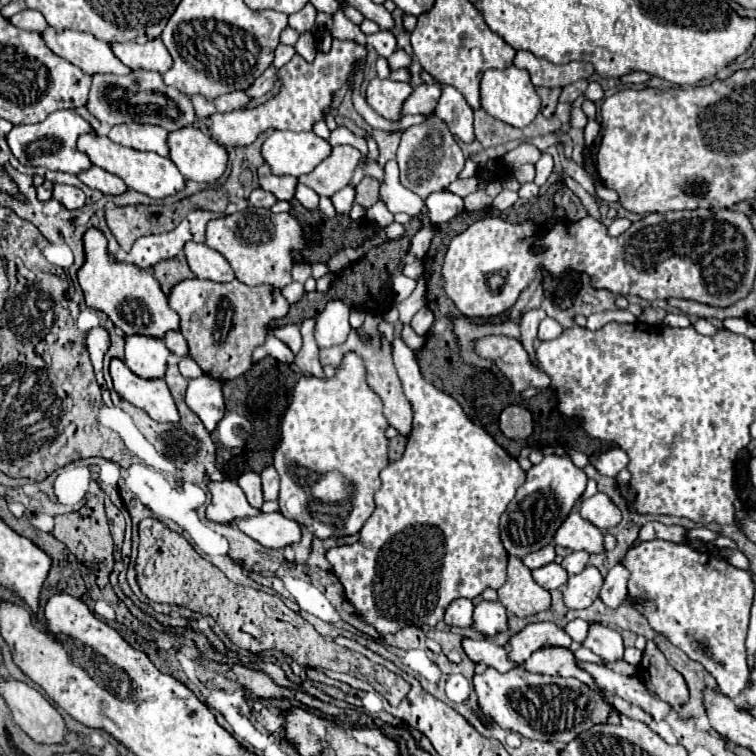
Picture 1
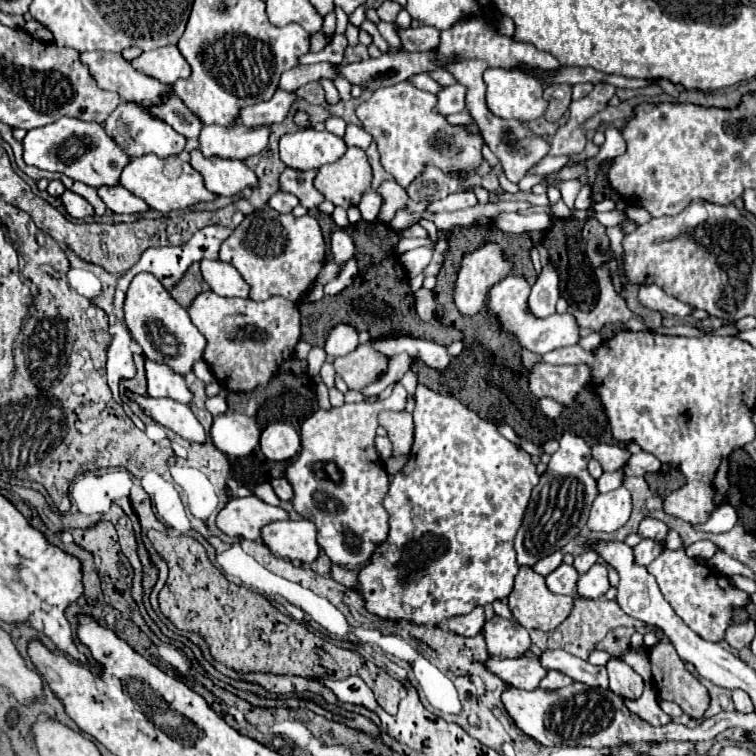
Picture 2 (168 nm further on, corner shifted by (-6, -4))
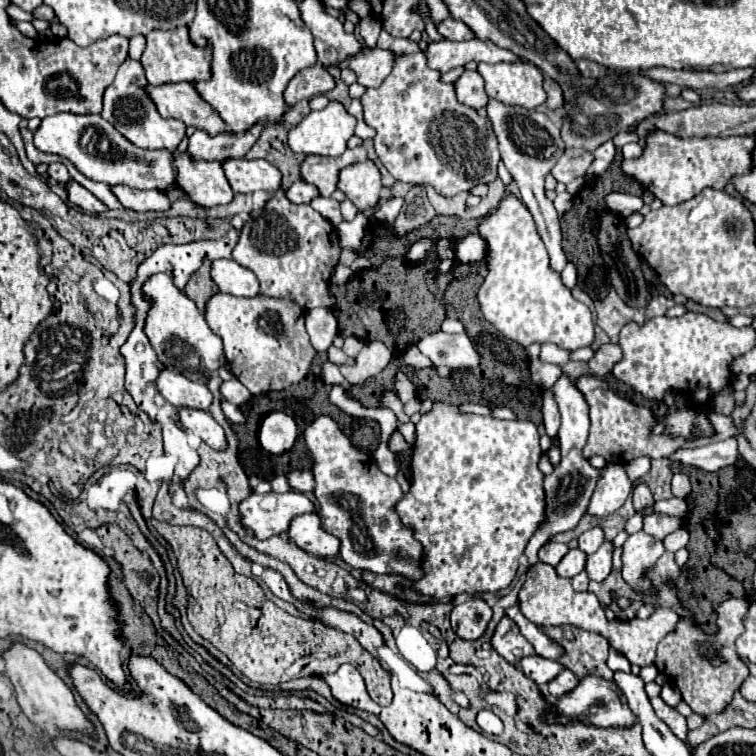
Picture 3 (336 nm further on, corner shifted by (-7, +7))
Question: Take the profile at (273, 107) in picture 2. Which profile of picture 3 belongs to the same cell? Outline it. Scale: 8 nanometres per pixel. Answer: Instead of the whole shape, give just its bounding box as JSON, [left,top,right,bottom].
[284,64,336,104]

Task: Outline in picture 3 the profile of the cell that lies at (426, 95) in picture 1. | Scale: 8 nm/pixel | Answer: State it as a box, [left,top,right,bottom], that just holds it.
[456,70,488,108]

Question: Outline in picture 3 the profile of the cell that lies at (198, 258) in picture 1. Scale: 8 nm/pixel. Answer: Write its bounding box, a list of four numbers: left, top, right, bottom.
[212,260,260,298]

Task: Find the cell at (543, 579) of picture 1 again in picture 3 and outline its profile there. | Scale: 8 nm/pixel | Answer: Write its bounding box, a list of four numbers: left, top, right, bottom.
[556,548,588,578]

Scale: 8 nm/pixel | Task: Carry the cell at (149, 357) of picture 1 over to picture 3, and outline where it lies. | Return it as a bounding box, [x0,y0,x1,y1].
[158,370,212,410]

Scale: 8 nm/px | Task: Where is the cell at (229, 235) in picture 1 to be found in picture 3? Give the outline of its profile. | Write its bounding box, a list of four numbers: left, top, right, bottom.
[232,190,340,312]

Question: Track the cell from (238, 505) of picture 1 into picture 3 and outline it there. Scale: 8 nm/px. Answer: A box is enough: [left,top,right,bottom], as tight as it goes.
[240,490,316,534]

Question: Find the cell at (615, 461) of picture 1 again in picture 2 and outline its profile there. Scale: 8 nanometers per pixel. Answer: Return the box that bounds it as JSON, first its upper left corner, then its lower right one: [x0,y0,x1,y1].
[623,451,661,477]

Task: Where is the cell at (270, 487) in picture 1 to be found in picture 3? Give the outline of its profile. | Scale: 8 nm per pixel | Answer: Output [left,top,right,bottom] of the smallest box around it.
[288,470,316,492]

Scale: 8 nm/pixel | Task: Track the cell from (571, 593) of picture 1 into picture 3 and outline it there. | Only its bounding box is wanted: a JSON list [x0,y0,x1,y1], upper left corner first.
[586,540,614,582]

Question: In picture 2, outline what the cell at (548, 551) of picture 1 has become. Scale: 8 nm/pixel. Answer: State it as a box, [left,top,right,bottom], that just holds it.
[533,551,563,575]

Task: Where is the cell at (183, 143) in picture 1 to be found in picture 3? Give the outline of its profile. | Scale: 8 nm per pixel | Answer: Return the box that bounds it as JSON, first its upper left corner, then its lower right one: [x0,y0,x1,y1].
[224,160,282,194]

